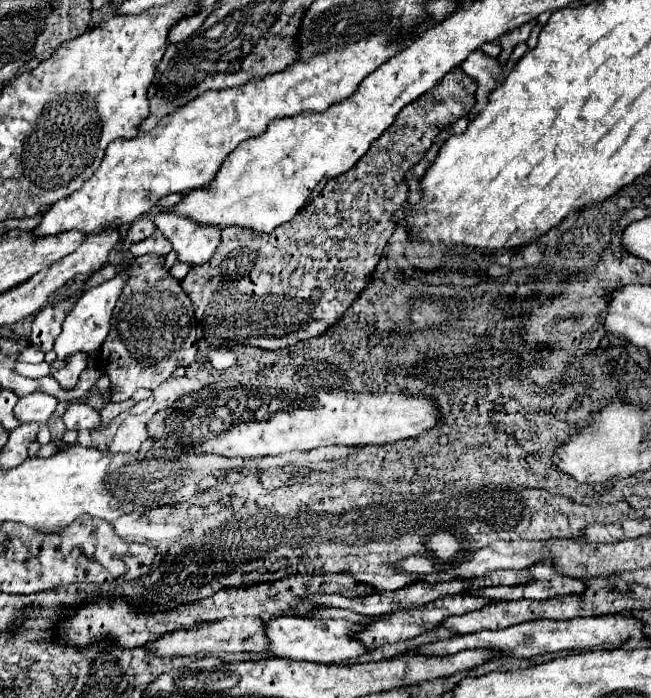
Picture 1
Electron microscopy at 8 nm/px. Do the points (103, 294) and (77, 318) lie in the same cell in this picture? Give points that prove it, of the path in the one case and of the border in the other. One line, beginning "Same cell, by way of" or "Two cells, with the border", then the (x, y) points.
Same cell, by way of (91, 309)

